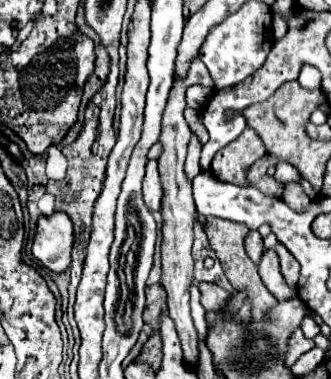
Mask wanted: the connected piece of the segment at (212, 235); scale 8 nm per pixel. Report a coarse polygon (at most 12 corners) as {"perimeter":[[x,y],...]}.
{"perimeter":[[209,217],[205,233],[251,317],[277,303],[247,257],[247,227]]}

